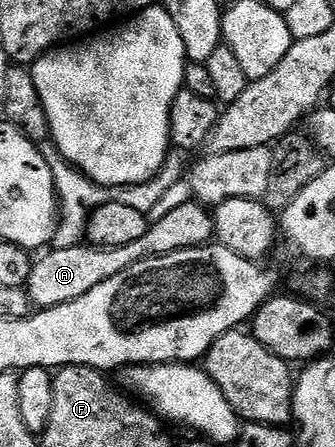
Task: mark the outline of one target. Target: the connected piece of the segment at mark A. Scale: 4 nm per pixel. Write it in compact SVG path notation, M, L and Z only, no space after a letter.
M189 201L172 207L167 214L159 213L158 222L151 221L144 236L140 236L140 240L134 241L133 244L124 244L120 248L100 248L83 244L63 250L47 249L41 255L43 258L38 258L33 265L30 279L24 287L30 295L31 303L35 307L51 310L53 306L68 304L72 300L80 300L80 296L88 296L88 292L92 292L92 288L97 288L99 284L104 284L104 280L112 280L112 276L120 276L120 272L128 272L128 268L144 260L211 245L216 238L213 213L201 202Z

